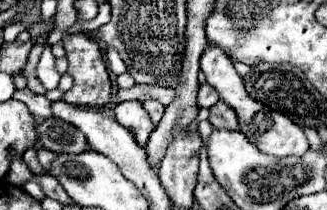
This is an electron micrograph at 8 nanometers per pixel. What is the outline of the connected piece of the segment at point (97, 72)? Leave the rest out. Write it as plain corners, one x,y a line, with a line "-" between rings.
85,32
69,34
59,44
67,52
67,60
69,60
69,70
67,72
73,78
73,88
63,94
63,100
67,104
85,106
85,108
103,108
103,106
107,106
111,102
111,80
109,80
109,72
107,72
107,66
105,66
99,44

